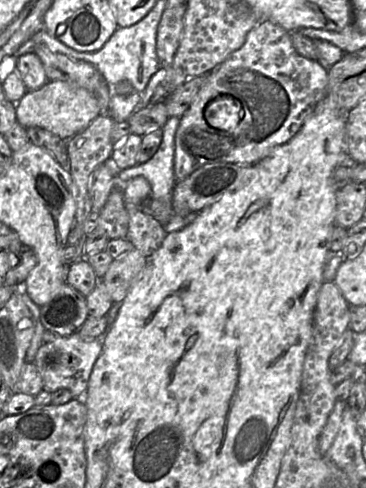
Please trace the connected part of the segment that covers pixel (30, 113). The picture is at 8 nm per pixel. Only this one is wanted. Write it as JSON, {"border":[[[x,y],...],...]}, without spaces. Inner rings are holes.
{"border":[[[48,81],[38,90],[27,91],[16,104],[17,122],[22,127],[41,127],[64,140],[85,130],[102,113],[100,102],[91,92],[67,81]]]}

